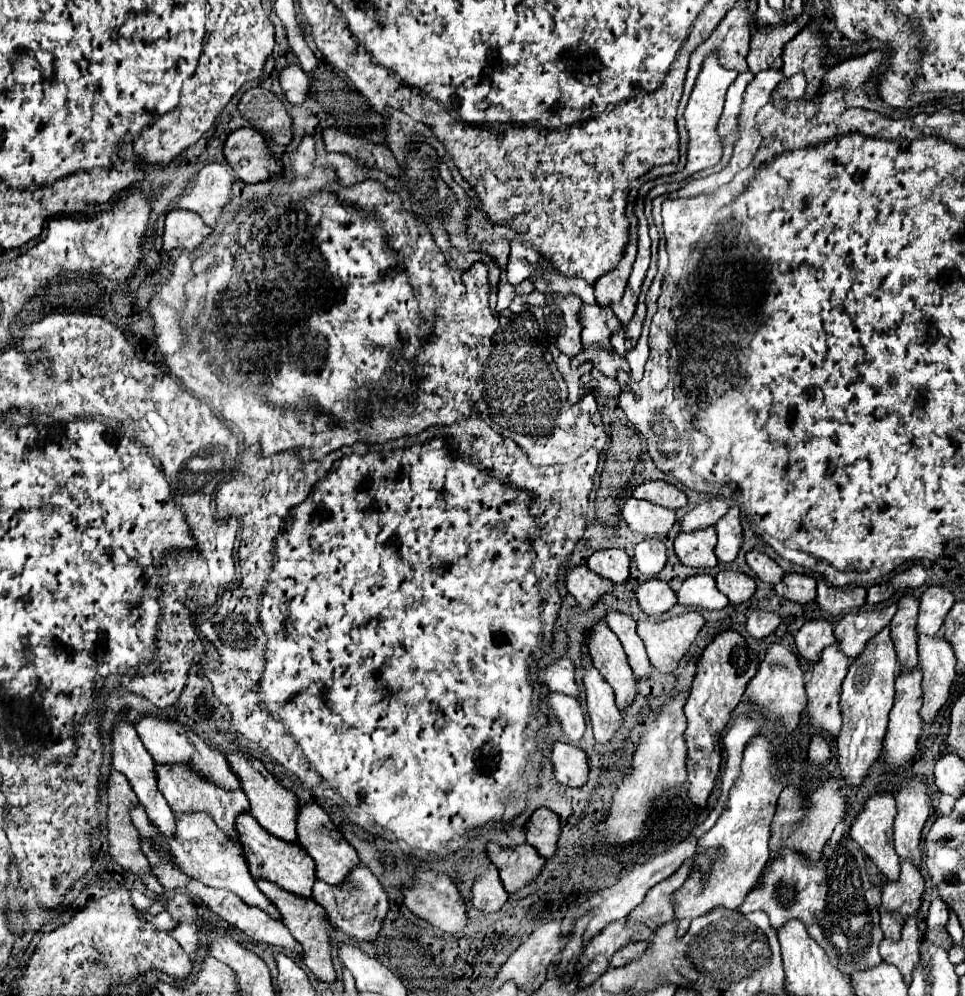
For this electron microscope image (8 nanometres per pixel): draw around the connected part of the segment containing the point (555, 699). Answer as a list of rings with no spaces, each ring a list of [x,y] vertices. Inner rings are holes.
[[[550,693],[548,703],[554,711],[556,721],[562,725],[564,733],[572,743],[578,743],[586,731],[586,717],[578,703],[578,699],[572,699],[564,693]]]

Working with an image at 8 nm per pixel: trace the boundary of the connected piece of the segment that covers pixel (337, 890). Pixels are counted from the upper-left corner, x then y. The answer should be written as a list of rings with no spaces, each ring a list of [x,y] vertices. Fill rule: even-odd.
[[[358,865],[348,875],[348,881],[340,887],[326,885],[324,881],[316,881],[312,897],[314,897],[316,903],[320,903],[326,909],[326,915],[328,915],[330,923],[334,927],[342,929],[344,933],[348,933],[348,937],[356,939],[358,943],[378,939],[380,929],[382,929],[382,921],[388,913],[388,899],[386,899],[386,893],[384,893],[380,881],[364,865]]]

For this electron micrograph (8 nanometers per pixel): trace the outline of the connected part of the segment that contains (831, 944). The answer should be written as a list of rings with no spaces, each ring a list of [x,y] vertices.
[[[840,839],[836,845],[830,845],[830,843],[826,845],[824,857],[818,863],[810,863],[800,853],[794,853],[790,849],[780,849],[780,855],[762,873],[762,887],[752,891],[752,895],[748,895],[744,899],[744,903],[738,907],[738,911],[742,911],[742,913],[764,911],[770,917],[772,929],[776,929],[776,931],[792,919],[802,921],[808,935],[820,947],[824,947],[824,951],[830,957],[830,963],[838,971],[852,975],[856,971],[866,971],[868,967],[876,967],[882,963],[878,945],[884,939],[884,935],[880,929],[878,907],[880,907],[880,891],[868,879],[868,873],[864,867],[864,855],[862,855],[860,847],[854,841]]]

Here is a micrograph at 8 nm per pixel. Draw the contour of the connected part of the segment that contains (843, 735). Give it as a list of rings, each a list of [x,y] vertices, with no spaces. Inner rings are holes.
[[[886,627],[874,639],[868,641],[868,647],[862,655],[858,655],[848,675],[842,683],[842,731],[836,741],[838,749],[838,771],[846,783],[846,787],[862,787],[864,779],[870,773],[870,767],[878,759],[882,751],[882,741],[888,729],[888,711],[894,703],[894,679],[898,675],[898,659],[894,651],[894,643],[890,639],[890,629]]]

